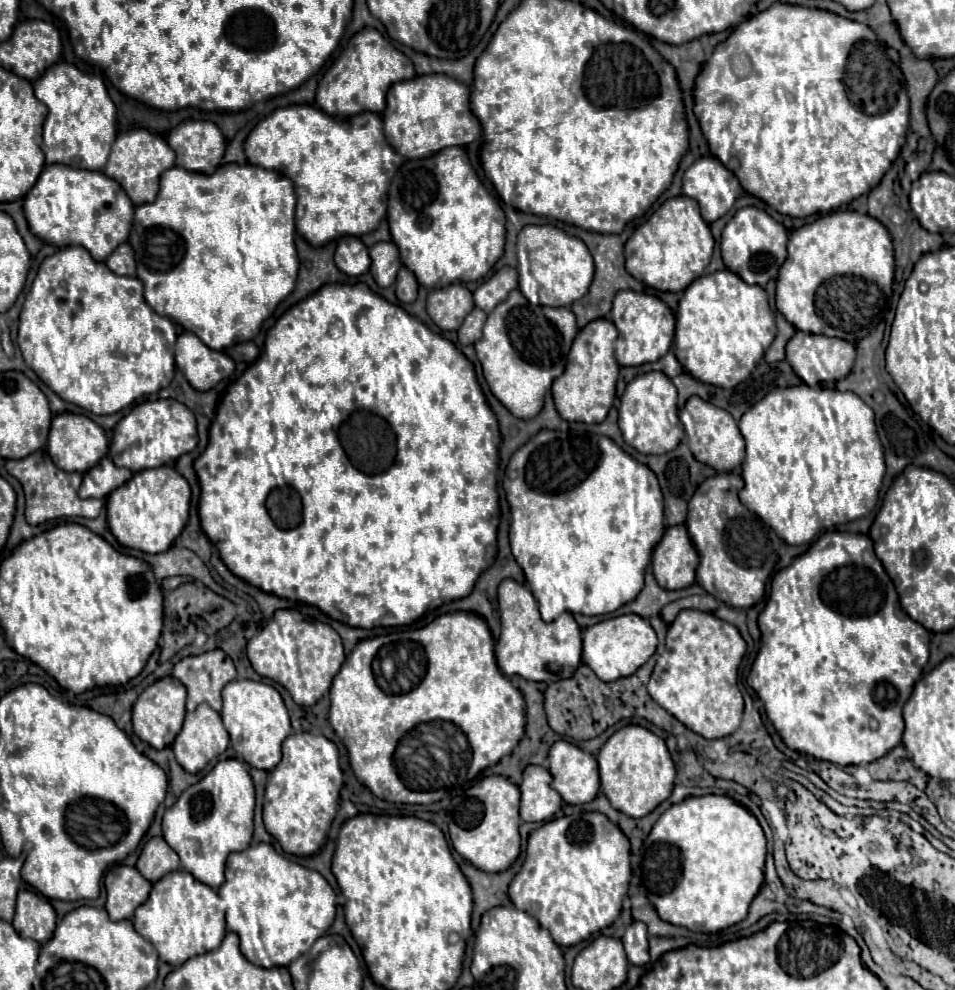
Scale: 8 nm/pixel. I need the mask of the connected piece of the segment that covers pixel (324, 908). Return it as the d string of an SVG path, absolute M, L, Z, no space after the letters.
M268 843L228 855L226 881L218 895L226 901L226 927L238 933L244 957L262 967L288 967L330 929L336 915L328 881L318 871L286 859Z

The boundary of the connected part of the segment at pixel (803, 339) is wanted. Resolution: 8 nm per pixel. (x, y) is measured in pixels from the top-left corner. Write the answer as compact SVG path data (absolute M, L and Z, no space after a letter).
M796 331L794 337L786 343L786 359L792 365L794 373L810 387L820 383L832 383L842 377L846 377L854 363L854 345L848 341L842 341L838 337L826 337L826 335L812 335Z

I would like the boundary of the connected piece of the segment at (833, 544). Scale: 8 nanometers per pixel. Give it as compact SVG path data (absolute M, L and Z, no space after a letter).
M824 533L806 553L798 555L790 567L778 571L772 579L772 591L770 591L770 603L766 603L764 611L758 617L758 625L762 631L762 647L760 655L756 657L752 671L748 675L748 685L758 693L758 697L764 701L764 709L776 731L780 733L782 741L796 751L802 751L806 755L812 755L822 761L830 761L836 765L860 765L860 763L872 763L886 755L892 747L896 747L902 739L904 731L904 719L902 719L902 707L910 699L914 691L914 683L922 675L922 667L928 661L928 645L930 645L930 633L914 619L910 619L900 603L898 593L894 589L892 579L884 571L882 563L878 561L870 537L860 533Z

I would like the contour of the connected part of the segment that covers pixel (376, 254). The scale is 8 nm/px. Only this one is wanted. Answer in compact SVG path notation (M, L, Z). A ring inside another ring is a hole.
M382 241L376 243L374 247L369 249L370 259L370 273L376 279L376 283L380 287L390 287L396 283L396 275L400 269L400 257L398 257L398 247L392 241Z

